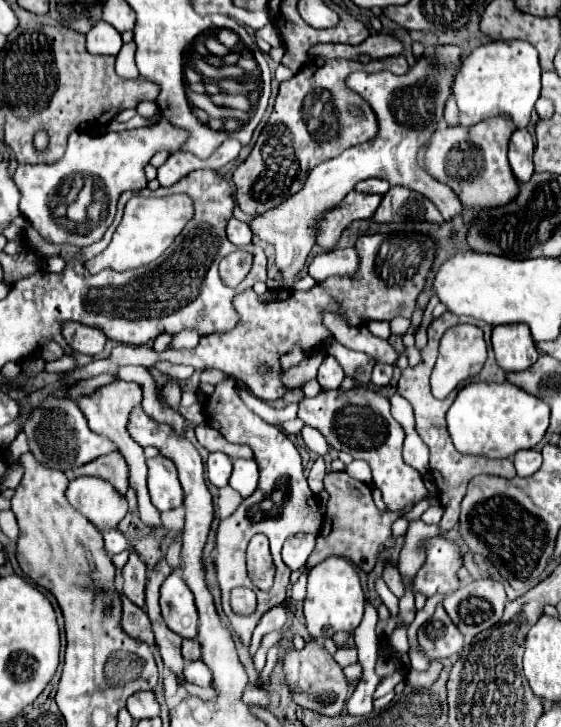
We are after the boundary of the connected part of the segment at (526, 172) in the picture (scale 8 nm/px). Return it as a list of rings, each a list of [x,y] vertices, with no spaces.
[[[516,130],[510,138],[508,160],[510,160],[514,176],[520,182],[530,180],[530,176],[534,172],[534,168],[532,168],[532,150],[534,150],[534,140],[528,134],[528,130]]]

